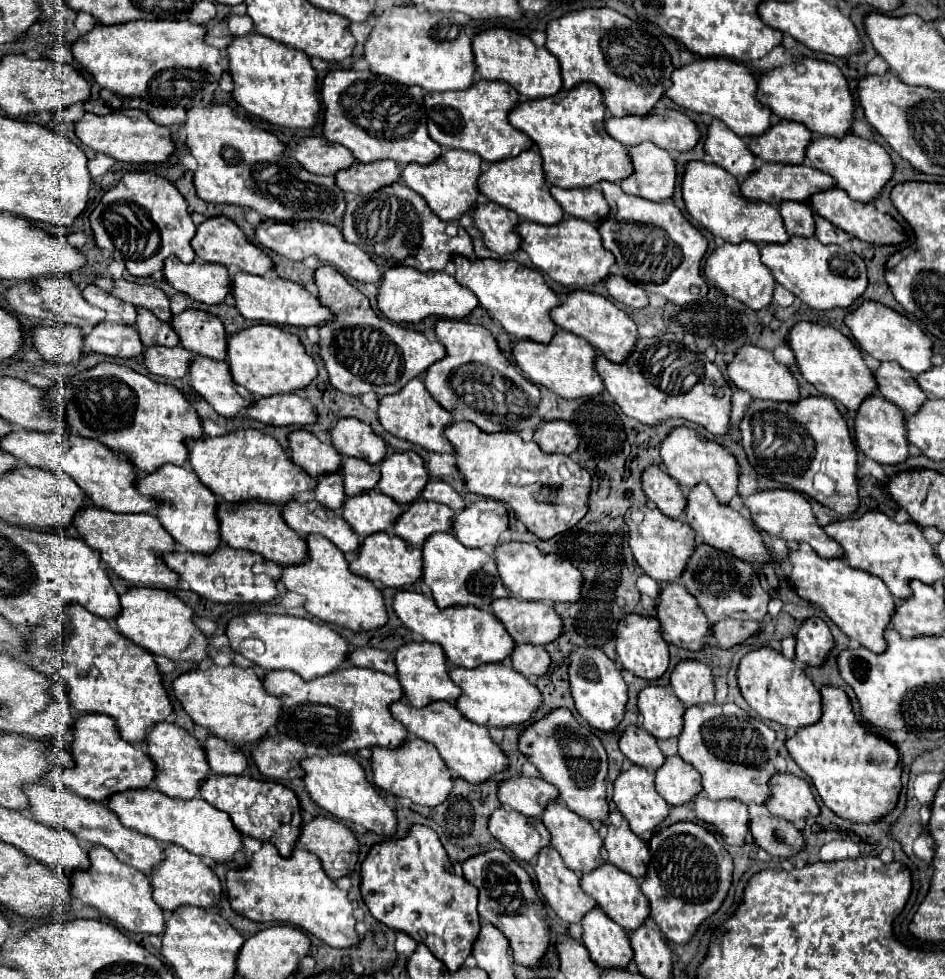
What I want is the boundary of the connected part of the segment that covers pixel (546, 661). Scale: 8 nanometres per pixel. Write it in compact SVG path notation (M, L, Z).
M518 645L510 657L512 667L522 673L524 677L536 675L542 677L548 673L550 669L550 655L544 647L536 647L536 645Z

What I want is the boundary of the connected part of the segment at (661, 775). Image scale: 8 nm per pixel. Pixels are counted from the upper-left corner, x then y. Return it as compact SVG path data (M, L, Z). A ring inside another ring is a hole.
M678 755L666 757L666 763L656 771L656 791L668 805L680 807L692 803L692 799L702 791L700 773L696 773L692 765L680 761Z

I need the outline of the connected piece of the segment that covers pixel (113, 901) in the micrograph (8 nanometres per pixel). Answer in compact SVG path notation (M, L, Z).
M102 845L90 847L90 869L72 873L72 895L86 905L104 913L110 921L120 925L132 933L148 933L148 935L162 935L164 933L164 909L156 905L152 899L152 883L150 877L116 861L108 849Z

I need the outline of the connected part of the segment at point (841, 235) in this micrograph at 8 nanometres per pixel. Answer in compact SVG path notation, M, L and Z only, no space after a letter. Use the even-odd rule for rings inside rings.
M816 215L816 239L818 239L820 243L824 243L824 245L830 245L830 243L842 245L842 243L850 241L850 235L848 235L846 231L838 229L836 225L828 223L824 217Z

